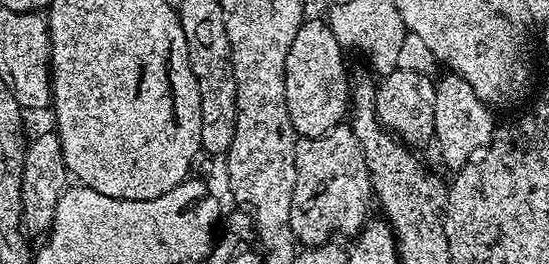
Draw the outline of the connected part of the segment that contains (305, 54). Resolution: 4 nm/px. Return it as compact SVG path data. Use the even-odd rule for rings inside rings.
M303 23L302 29L296 34L286 59L286 101L288 114L292 118L294 131L302 138L326 136L343 123L346 107L350 104L350 80L346 77L346 60L342 44L330 29L329 23Z

